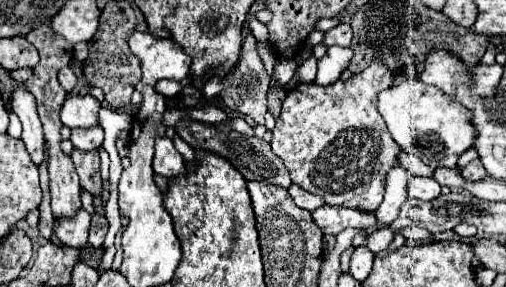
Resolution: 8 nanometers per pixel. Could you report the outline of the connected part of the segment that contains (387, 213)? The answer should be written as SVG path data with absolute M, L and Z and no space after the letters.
M393 165L385 177L385 199L381 207L375 211L379 225L387 225L399 217L401 207L409 201L407 185L411 181L411 173L403 165Z

